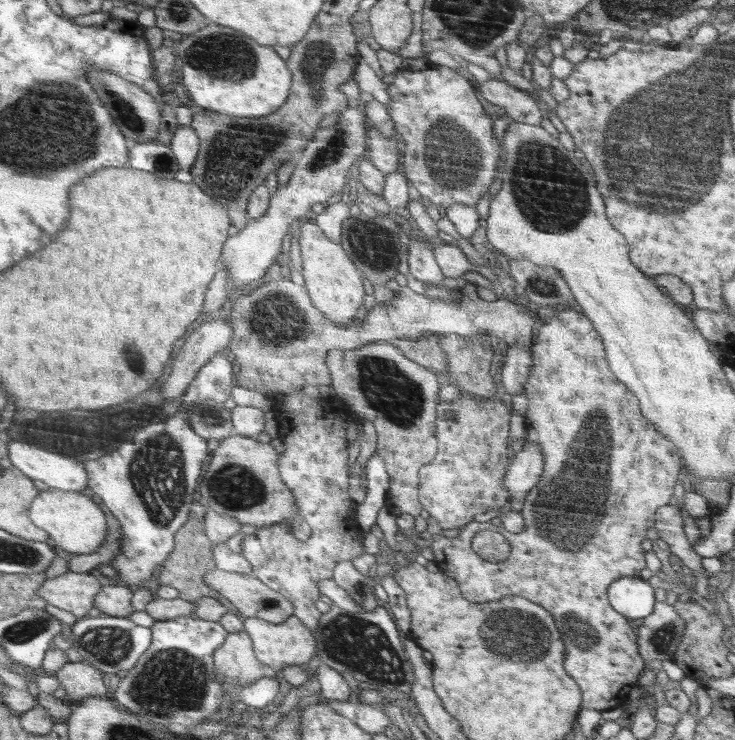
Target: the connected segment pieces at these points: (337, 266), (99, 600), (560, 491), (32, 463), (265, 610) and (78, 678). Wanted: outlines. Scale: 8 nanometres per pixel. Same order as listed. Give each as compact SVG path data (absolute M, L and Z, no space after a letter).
M305 223L298 232L298 238L302 258L301 276L304 277L305 287L313 305L332 322L344 326L350 324L352 318L358 314L358 308L362 306L362 300L366 296L362 278L354 262L350 262L342 246L328 240L316 224Z
M118 582L106 585L105 587L102 586L100 594L94 600L94 606L104 614L128 617L135 612L131 605L133 591L134 588Z
M570 306L570 308L572 310L560 312L550 322L542 325L539 328L540 332L538 332L536 342L531 346L533 367L523 384L523 392L529 402L527 415L525 416L525 428L528 433L526 440L530 443L536 443L542 449L545 468L538 485L534 486L534 489L526 495L524 507L520 513L525 520L525 529L518 533L512 533L509 530L504 530L504 528L498 530L510 543L509 557L506 560L492 563L476 553L472 547L472 542L475 534L480 530L478 519L476 519L476 522L472 521L472 524L468 523L468 526L464 525L454 534L441 534L441 537L432 543L431 548L434 555L433 561L439 570L448 574L450 578L456 579L464 597L469 599L470 602L485 603L520 595L549 610L550 614L553 614L553 618L557 619L560 634L563 634L562 642L566 646L566 660L564 660L566 674L582 690L582 708L602 712L617 707L622 708L622 704L628 700L628 694L630 694L632 686L636 684L636 680L638 680L638 676L641 676L640 672L644 668L644 658L639 652L639 646L636 646L636 634L628 626L625 615L621 615L613 609L609 598L606 598L606 590L609 590L609 586L619 578L639 576L640 571L646 568L646 561L644 561L644 554L642 554L644 552L642 550L642 540L646 540L646 532L649 532L648 528L654 526L656 510L670 503L676 480L678 480L678 472L680 472L680 458L678 458L677 445L674 446L670 440L666 440L661 432L658 434L654 430L654 426L648 420L644 420L644 417L640 414L640 408L638 408L638 398L628 390L625 384L622 384L622 381L616 377L613 371L608 370L608 360L604 356L604 340L602 340L596 327L593 326L591 319L586 318L586 315L580 312L578 307Z
M22 440L10 441L9 451L9 458L13 461L14 466L23 470L24 474L30 475L34 480L46 483L51 489L82 492L84 488L88 488L88 477L83 462L76 458L51 451L46 447L40 448L35 444L22 442Z
M214 568L209 570L204 576L204 581L219 592L228 602L245 617L256 617L265 619L266 622L280 624L288 620L294 614L296 608L293 603L278 591L272 590L261 579L254 578L248 573L226 572L225 570Z
M71 662L58 674L62 688L66 689L67 701L79 704L88 697L105 697L108 688L102 682L97 667L87 662Z

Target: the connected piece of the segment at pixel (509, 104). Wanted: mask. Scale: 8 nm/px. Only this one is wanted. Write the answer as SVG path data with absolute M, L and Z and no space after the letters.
M491 78L489 81L480 82L479 92L486 98L488 104L505 108L507 115L515 121L547 126L542 103L530 97L526 91L509 85L502 78Z

